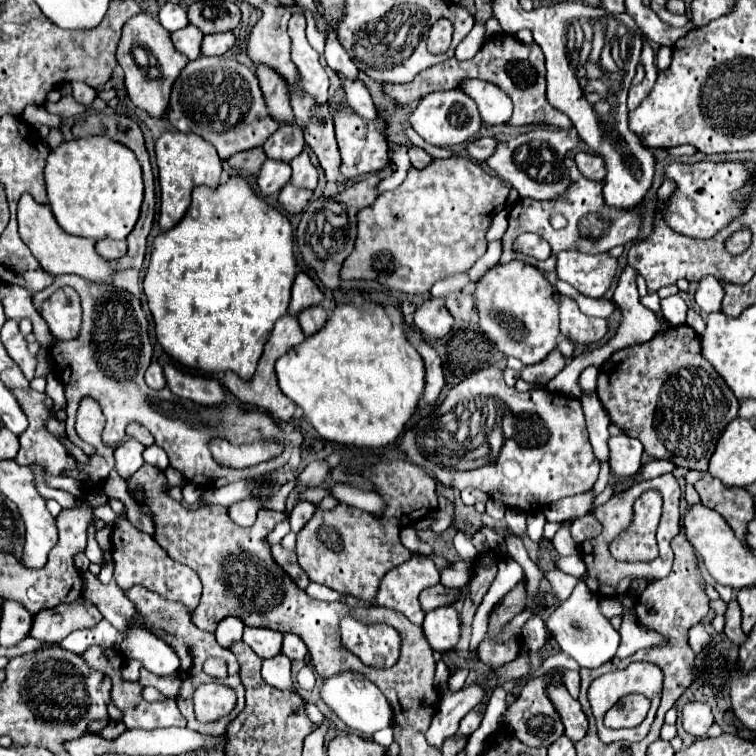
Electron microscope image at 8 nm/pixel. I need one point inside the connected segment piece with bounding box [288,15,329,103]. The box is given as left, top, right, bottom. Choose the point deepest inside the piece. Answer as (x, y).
(314, 80)

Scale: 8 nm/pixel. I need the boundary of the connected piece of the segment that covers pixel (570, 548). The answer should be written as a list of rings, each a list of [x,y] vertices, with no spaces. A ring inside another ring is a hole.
[[[573,519],[565,521],[563,527],[556,533],[553,538],[554,546],[558,553],[563,556],[569,556],[573,554],[579,554],[580,548],[577,543],[573,540],[570,527]]]

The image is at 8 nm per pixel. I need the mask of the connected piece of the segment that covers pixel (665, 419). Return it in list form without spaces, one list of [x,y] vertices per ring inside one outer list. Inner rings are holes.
[[[687,324],[659,333],[647,343],[615,351],[611,359],[601,367],[597,395],[601,403],[605,403],[611,421],[621,425],[627,435],[637,437],[643,443],[647,455],[655,459],[665,459],[667,455],[667,461],[677,463],[677,467],[697,469],[703,473],[707,473],[707,463],[715,451],[717,439],[721,437],[729,421],[737,417],[739,411],[739,401],[725,385],[725,381],[717,375],[717,371],[711,367],[711,363],[703,359],[700,337]]]

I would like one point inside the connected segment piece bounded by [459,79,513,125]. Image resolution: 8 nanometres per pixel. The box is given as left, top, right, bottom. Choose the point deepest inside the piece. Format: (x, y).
(495, 107)

